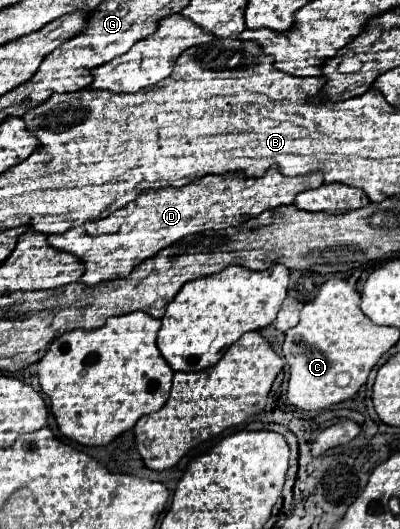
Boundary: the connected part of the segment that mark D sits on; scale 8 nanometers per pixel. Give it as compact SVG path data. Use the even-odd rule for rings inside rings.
M270 168L260 178L236 176L202 176L182 188L146 190L128 206L112 212L110 216L82 226L70 228L64 234L50 234L48 244L58 252L70 252L84 264L80 282L86 286L100 284L110 278L126 278L136 264L156 256L162 248L182 240L188 234L204 230L221 230L236 226L268 208L292 204L298 192L322 186L322 174L288 178L276 168Z

